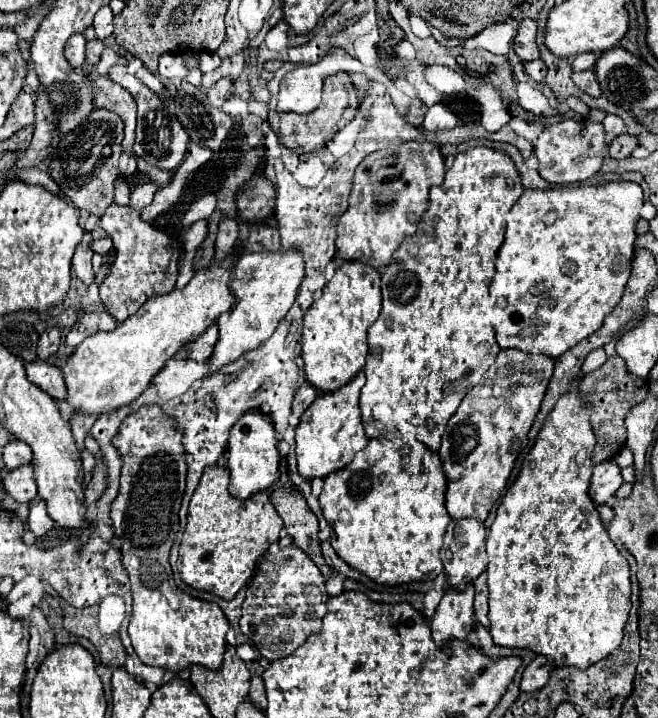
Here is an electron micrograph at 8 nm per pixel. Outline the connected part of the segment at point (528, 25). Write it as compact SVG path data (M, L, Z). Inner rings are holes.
M522 19L512 43L514 43L514 51L520 57L520 61L540 59L540 51L536 45L536 21L534 19Z

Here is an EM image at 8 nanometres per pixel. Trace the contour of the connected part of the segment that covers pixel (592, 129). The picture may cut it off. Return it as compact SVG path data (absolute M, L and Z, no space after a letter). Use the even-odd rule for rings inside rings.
M568 119L558 121L548 127L538 137L538 143L534 147L536 159L538 159L538 173L542 179L554 185L568 185L576 181L584 181L598 173L604 153L608 145L604 143L604 127L602 123L590 123L586 119Z

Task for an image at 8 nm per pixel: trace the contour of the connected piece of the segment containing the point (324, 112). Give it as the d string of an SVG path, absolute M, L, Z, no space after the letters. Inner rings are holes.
M340 71L334 75L328 75L328 79L324 79L324 91L322 91L322 103L316 111L312 111L310 115L298 115L298 113L284 113L280 115L280 143L296 153L312 153L318 151L320 147L324 147L324 143L334 137L334 133L340 127L340 121L344 117L344 113L352 107L356 109L356 87L350 81L350 75Z

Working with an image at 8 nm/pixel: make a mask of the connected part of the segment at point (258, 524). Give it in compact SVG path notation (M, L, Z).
M212 465L204 469L188 507L188 525L178 557L178 571L186 585L210 591L226 601L230 601L248 583L256 569L256 559L264 555L274 541L278 541L278 533L284 527L266 491L242 501L230 495L228 479L226 467Z

